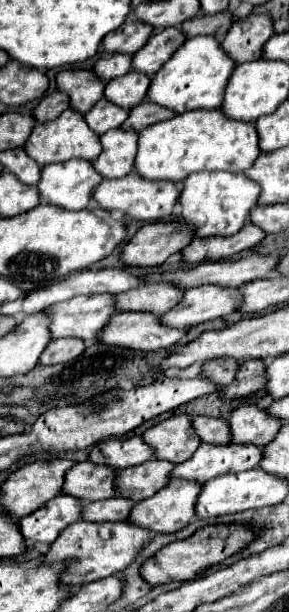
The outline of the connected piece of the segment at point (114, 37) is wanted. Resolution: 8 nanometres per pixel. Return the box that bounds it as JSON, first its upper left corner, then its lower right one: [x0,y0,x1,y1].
[103,19,153,55]

